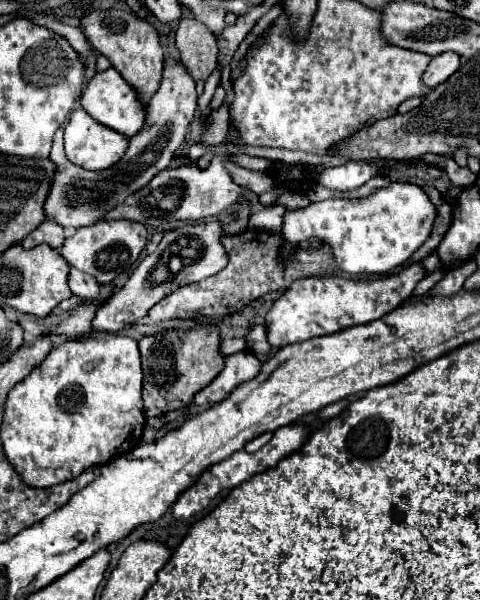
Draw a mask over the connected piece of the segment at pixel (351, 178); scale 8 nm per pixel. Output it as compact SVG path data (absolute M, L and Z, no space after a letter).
M350 161L338 167L326 167L320 175L320 185L330 191L354 191L362 187L370 177L374 177L378 167L364 161Z

